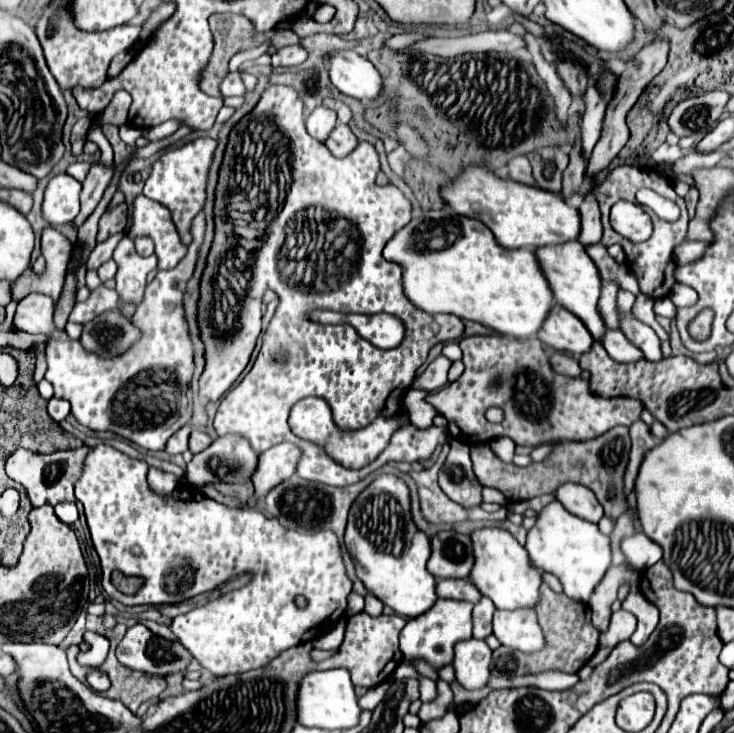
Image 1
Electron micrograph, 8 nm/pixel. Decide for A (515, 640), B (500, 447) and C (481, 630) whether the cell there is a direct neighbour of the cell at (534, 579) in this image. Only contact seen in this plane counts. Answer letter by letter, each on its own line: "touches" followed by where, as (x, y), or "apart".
A: touches (515, 609)
B: apart
C: touches (490, 599)

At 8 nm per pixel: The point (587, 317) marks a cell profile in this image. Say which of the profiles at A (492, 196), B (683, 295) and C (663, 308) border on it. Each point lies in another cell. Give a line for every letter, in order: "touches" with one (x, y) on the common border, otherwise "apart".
A: touches (556, 243)
B: apart
C: apart

